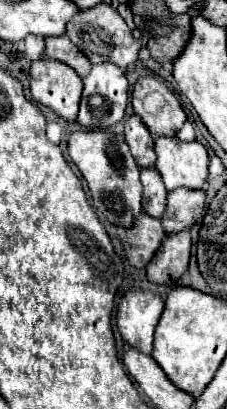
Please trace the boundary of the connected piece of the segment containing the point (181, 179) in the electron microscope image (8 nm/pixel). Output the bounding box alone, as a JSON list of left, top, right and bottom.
[154,138,210,192]

